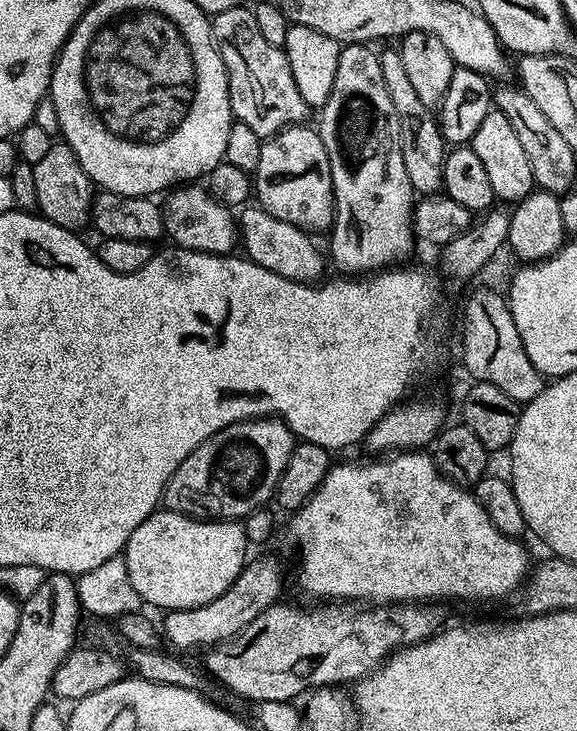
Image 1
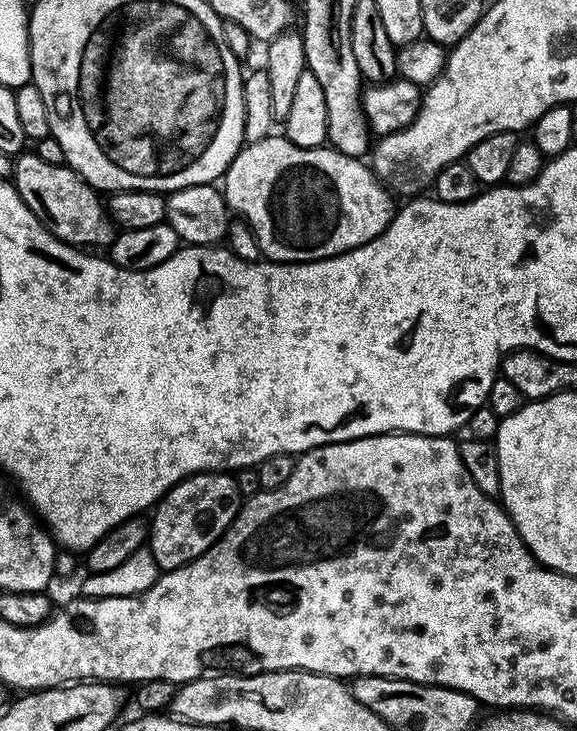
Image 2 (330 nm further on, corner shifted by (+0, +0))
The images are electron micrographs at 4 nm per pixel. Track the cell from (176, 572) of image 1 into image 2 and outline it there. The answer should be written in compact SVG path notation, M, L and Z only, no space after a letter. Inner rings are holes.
M198 472L178 481L151 513L146 548L152 553L158 568L165 572L181 568L210 550L240 513L241 503L242 495L235 475L228 472Z

